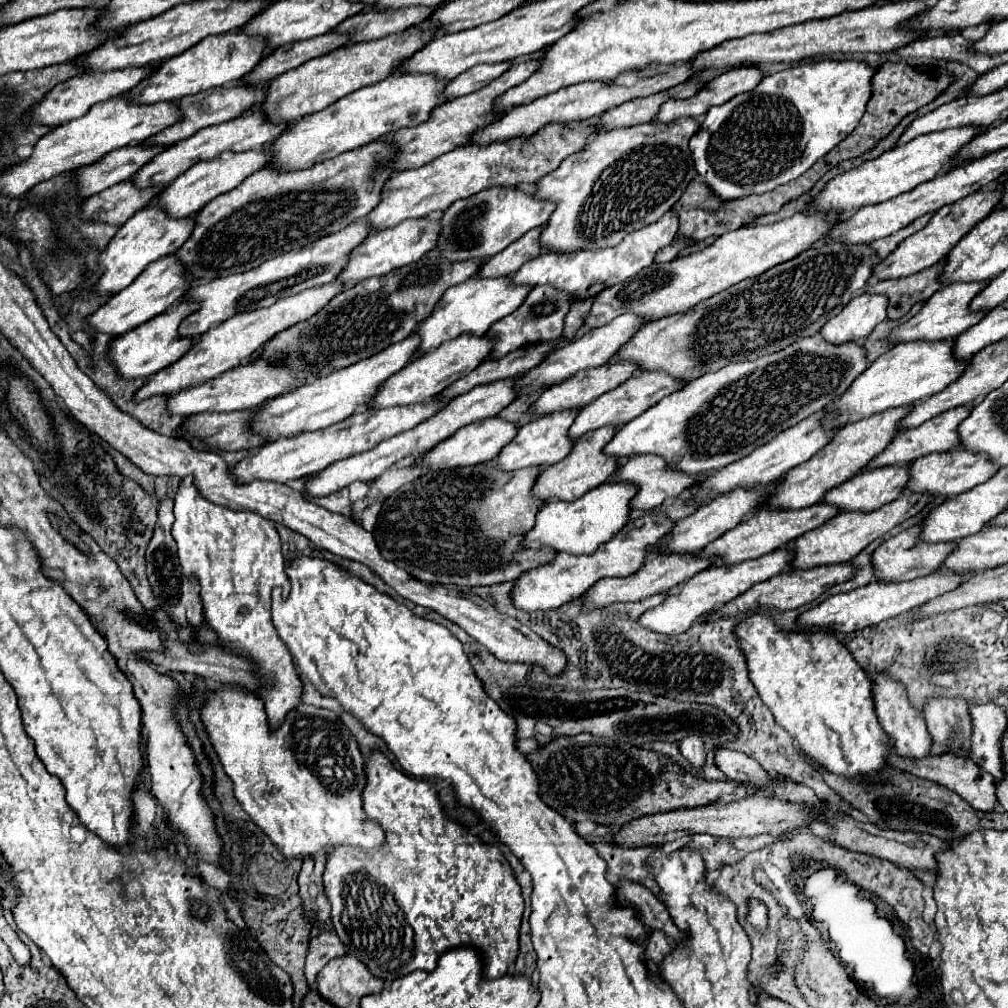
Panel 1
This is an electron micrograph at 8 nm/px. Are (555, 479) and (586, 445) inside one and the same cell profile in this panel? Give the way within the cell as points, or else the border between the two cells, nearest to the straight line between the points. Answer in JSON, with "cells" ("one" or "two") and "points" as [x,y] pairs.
{"cells":"one","points":[[572,463]]}

